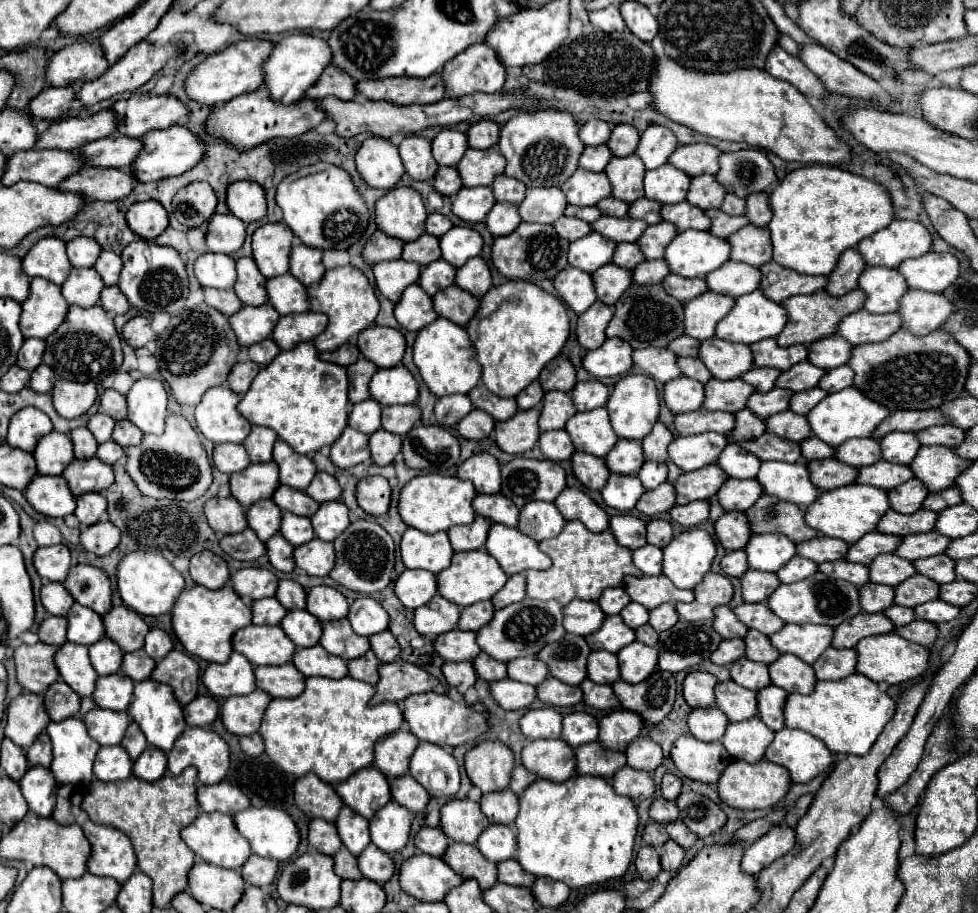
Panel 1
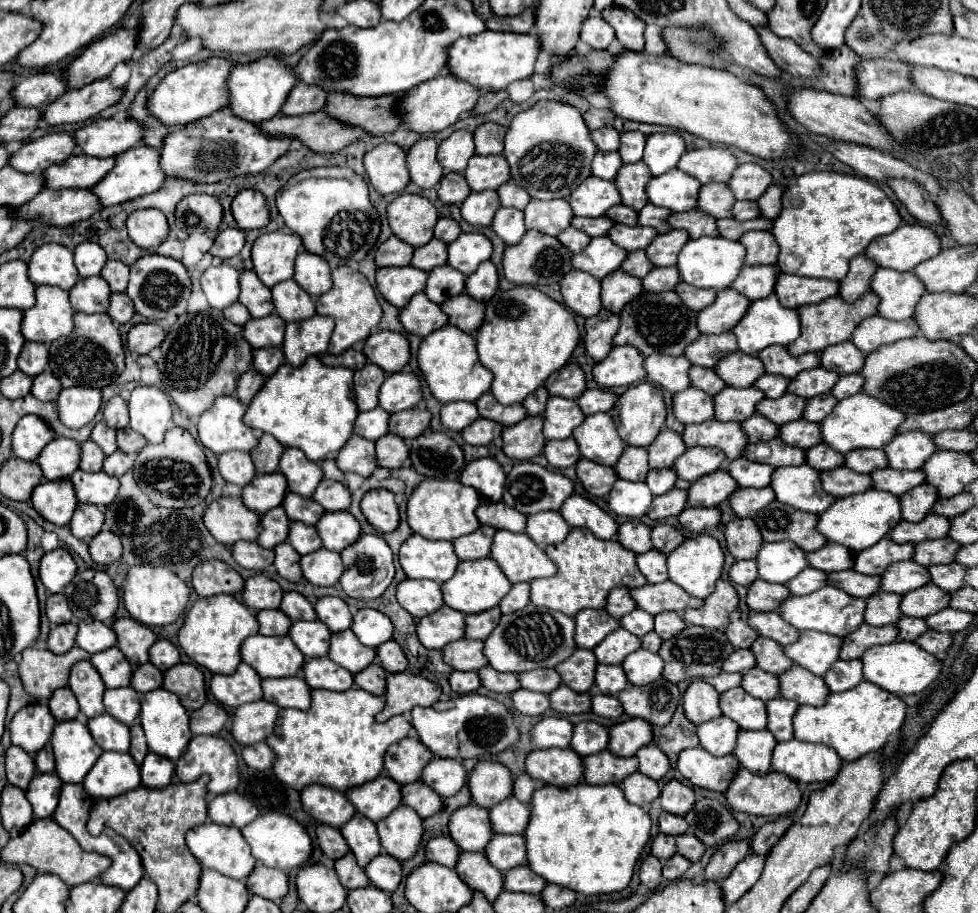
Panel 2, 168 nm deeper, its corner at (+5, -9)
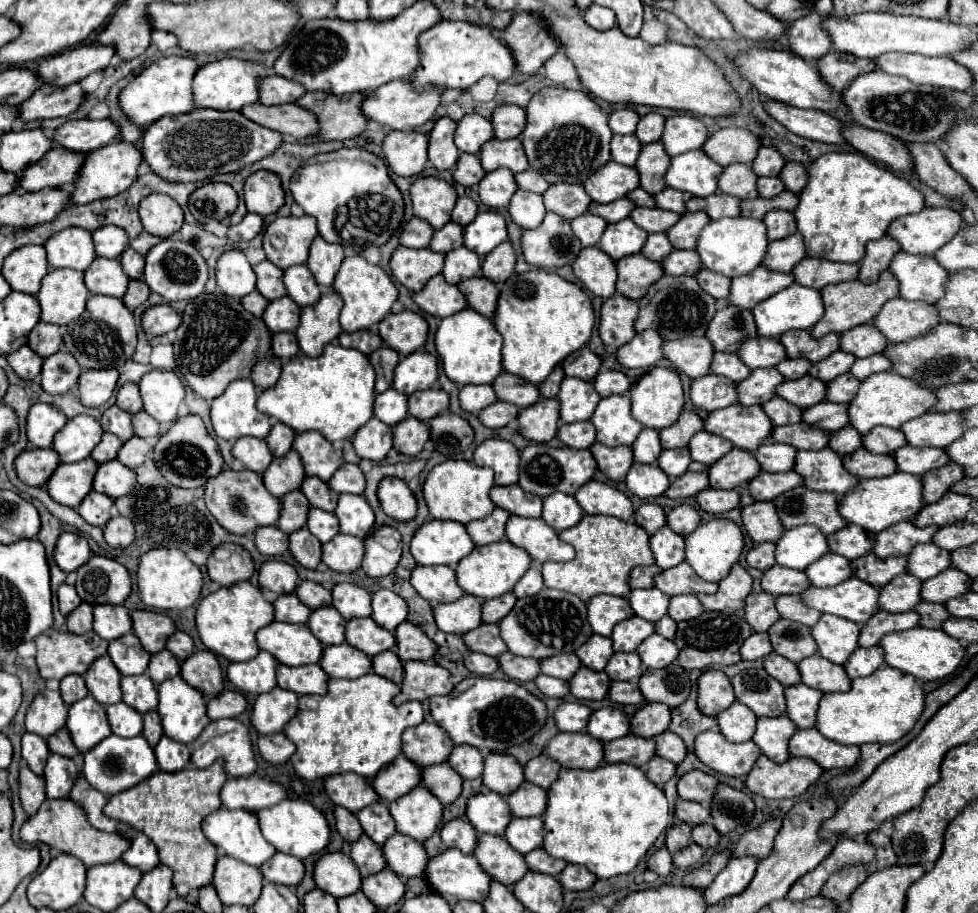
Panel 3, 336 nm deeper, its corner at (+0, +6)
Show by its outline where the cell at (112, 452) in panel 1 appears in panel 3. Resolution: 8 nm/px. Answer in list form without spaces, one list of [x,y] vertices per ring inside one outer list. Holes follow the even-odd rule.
[[[132,436],[130,440],[126,440],[122,444],[122,448],[118,450],[118,460],[122,464],[126,464],[128,468],[136,468],[138,464],[142,464],[146,460],[146,454],[148,454],[150,446],[138,438],[138,436]]]

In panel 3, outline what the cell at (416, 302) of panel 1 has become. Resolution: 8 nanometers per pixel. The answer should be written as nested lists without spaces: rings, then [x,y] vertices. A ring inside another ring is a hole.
[[[440,274],[434,276],[420,292],[414,292],[412,300],[418,304],[418,308],[434,318],[446,318],[466,308],[466,298],[462,292],[456,286],[446,284]]]

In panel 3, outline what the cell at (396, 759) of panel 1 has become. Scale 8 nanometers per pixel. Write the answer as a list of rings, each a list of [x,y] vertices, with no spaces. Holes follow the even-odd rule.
[[[422,722],[402,734],[402,754],[422,768],[444,762],[452,748],[452,740],[434,722]]]

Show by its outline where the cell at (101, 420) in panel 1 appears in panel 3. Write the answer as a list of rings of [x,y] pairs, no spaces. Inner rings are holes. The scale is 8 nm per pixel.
[[[112,406],[112,408],[108,408],[104,414],[102,414],[102,420],[100,420],[100,424],[102,424],[102,428],[104,428],[104,432],[116,432],[116,436],[122,440],[122,442],[126,442],[134,432],[132,432],[132,416],[128,414],[128,412],[124,412],[124,410],[120,410],[118,406]]]

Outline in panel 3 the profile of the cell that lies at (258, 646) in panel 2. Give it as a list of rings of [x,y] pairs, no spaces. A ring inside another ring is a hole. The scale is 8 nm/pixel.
[[[272,622],[256,632],[256,640],[260,650],[270,652],[286,666],[312,664],[322,656],[322,642],[310,634],[306,624]]]

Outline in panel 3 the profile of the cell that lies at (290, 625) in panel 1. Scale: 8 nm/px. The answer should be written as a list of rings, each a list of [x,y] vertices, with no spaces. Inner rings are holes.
[[[322,606],[322,608],[312,610],[306,624],[308,624],[310,632],[324,646],[344,642],[344,624],[346,624],[346,620],[342,620],[342,616],[338,616],[338,612],[334,612],[332,606]]]

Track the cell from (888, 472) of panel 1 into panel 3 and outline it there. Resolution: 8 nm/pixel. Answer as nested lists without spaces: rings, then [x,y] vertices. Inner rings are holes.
[[[902,446],[898,452],[894,452],[894,460],[900,472],[908,472],[914,476],[922,476],[950,462],[942,448],[914,448],[914,446]]]

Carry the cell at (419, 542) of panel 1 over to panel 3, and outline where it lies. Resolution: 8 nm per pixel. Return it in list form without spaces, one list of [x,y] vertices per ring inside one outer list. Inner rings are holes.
[[[430,520],[422,524],[410,544],[410,552],[418,564],[456,566],[474,548],[464,524],[448,520]]]

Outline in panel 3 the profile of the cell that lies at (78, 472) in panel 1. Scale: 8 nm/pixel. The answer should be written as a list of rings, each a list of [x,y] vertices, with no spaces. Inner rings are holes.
[[[110,460],[106,464],[98,464],[98,470],[94,474],[94,490],[110,498],[118,498],[134,488],[134,480],[134,470],[120,464],[118,460]]]

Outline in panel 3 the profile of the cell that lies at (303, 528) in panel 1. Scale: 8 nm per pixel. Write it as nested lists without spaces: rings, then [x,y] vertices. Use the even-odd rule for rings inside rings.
[[[310,508],[308,510],[308,522],[306,528],[324,544],[330,538],[334,538],[340,530],[338,530],[338,518],[332,512],[324,512],[318,508]]]

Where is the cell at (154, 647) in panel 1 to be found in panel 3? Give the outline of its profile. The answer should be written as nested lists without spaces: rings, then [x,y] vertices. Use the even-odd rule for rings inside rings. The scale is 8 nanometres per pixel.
[[[178,630],[166,640],[166,650],[170,650],[178,660],[186,660],[188,656],[194,654],[194,642],[188,634]]]

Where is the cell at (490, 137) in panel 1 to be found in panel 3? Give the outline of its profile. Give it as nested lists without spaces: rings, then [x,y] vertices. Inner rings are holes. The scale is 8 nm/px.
[[[498,106],[490,118],[494,126],[494,138],[506,140],[506,138],[516,138],[520,136],[522,128],[526,126],[526,112],[520,106]]]

